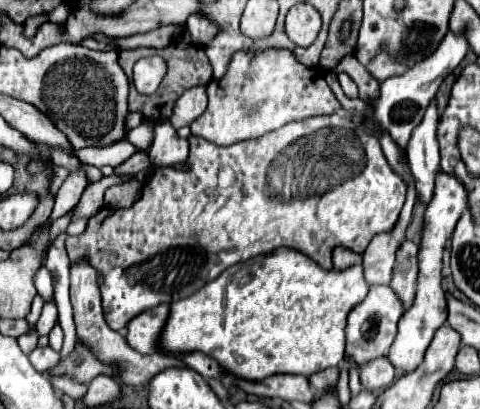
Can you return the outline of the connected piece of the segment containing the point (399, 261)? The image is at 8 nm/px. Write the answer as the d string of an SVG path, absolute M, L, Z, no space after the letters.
M406 239L396 251L396 265L390 283L390 287L402 299L402 305L406 309L412 305L416 295L416 277L418 277L418 245Z

